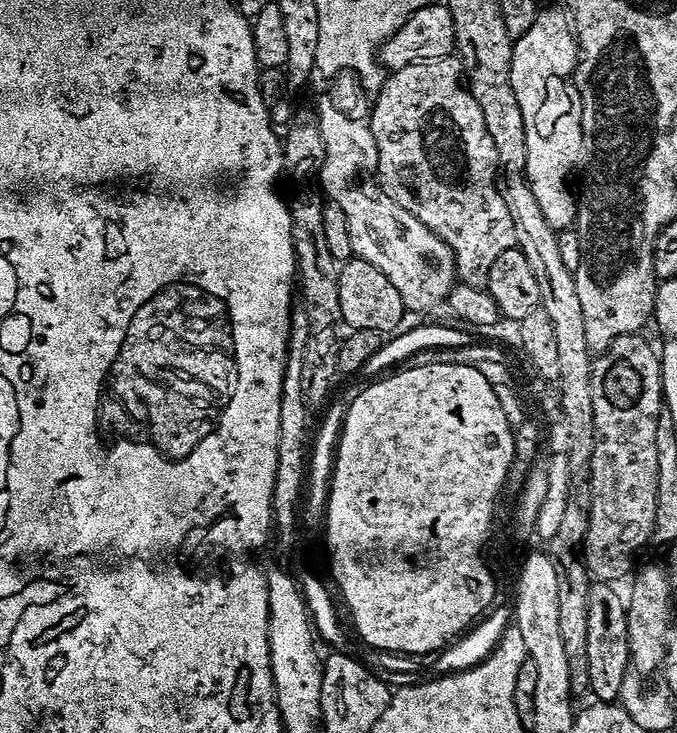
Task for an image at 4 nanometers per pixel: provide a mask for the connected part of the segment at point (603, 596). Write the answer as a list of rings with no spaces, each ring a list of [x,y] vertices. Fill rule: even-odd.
[[[592,582],[589,586],[587,613],[587,665],[589,666],[588,691],[597,701],[617,699],[629,671],[630,641],[628,639],[628,610],[625,597],[615,592],[608,582]],[[628,668],[628,669],[627,669]],[[596,695],[596,696],[594,696]]]

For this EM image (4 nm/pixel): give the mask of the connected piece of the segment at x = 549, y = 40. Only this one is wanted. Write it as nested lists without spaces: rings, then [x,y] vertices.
[[[541,7],[534,26],[515,37],[510,62],[510,86],[518,98],[526,130],[526,174],[538,198],[538,210],[550,227],[568,230],[576,222],[577,197],[568,189],[572,167],[585,155],[582,130],[582,98],[573,79],[578,63],[578,45],[569,17],[559,7]]]

